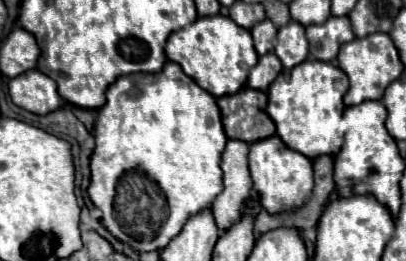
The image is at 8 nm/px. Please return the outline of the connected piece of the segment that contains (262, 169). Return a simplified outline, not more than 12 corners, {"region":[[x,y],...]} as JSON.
{"region":[[273,135],[249,149],[259,203],[295,211],[313,191],[313,165]]}

